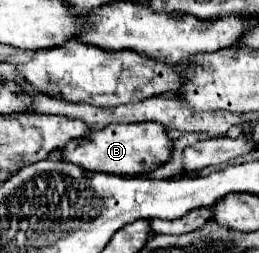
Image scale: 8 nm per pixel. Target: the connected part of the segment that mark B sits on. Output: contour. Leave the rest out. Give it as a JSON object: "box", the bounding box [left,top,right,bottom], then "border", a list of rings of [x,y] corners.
{"box":[63,121,173,175],"border":[[[143,121],[137,125],[107,125],[101,131],[91,131],[89,137],[69,141],[63,149],[63,159],[71,161],[87,171],[105,171],[113,175],[141,175],[157,169],[163,161],[169,161],[173,153],[173,139],[163,125],[155,121]]]}

